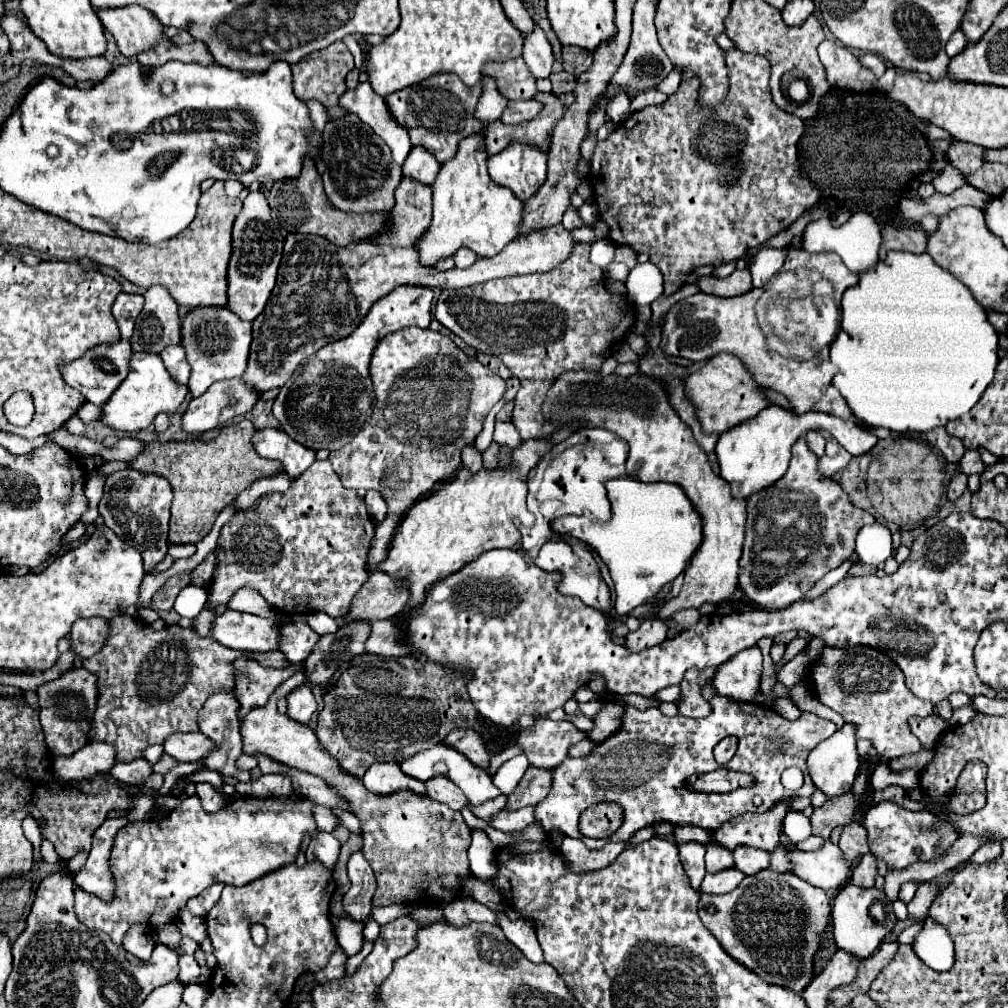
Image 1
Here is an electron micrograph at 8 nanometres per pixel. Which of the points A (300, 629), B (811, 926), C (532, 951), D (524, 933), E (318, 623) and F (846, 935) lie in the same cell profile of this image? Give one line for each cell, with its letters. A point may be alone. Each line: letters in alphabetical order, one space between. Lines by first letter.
A
B
C D
E
F

